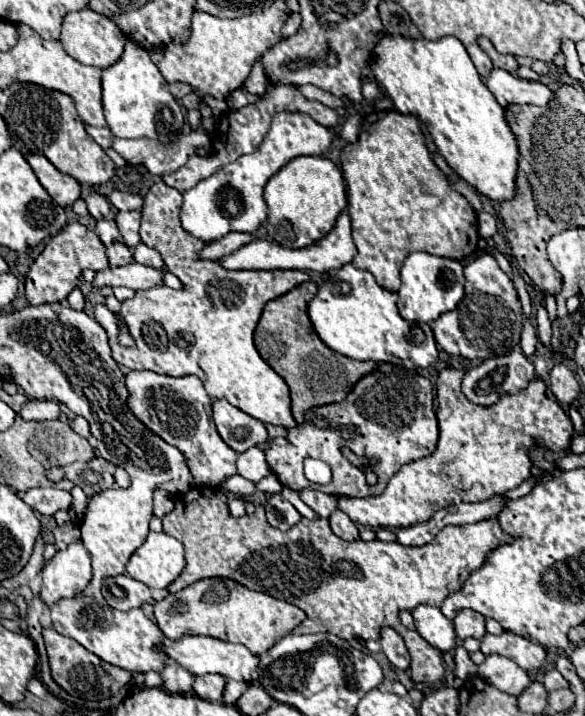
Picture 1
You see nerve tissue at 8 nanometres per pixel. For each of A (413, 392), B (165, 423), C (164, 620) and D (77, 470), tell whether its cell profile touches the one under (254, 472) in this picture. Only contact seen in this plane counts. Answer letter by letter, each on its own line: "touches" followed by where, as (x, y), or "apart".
A: touches (266, 460)
B: touches (236, 463)
C: apart
D: apart

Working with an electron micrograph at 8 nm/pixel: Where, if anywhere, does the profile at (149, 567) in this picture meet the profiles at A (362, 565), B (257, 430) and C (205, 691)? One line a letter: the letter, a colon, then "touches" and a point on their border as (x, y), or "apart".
A: touches (184, 555)
B: apart
C: apart

